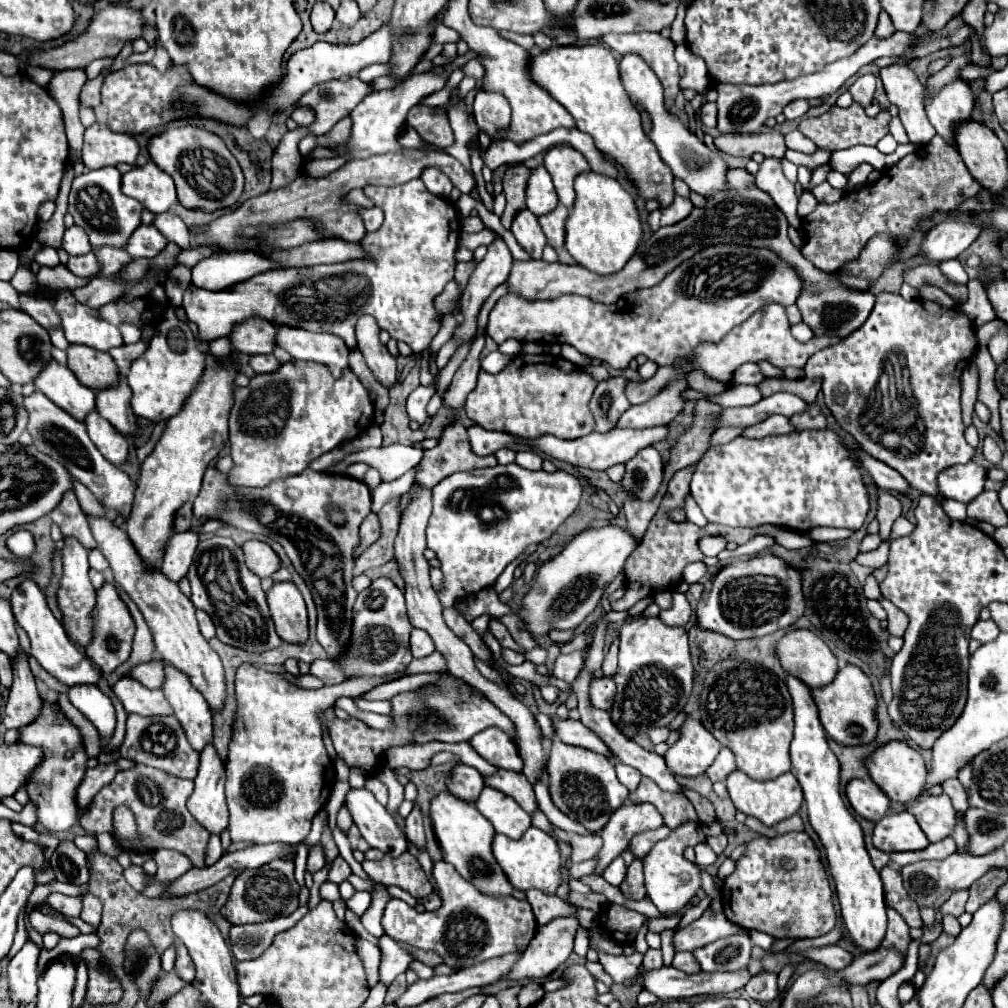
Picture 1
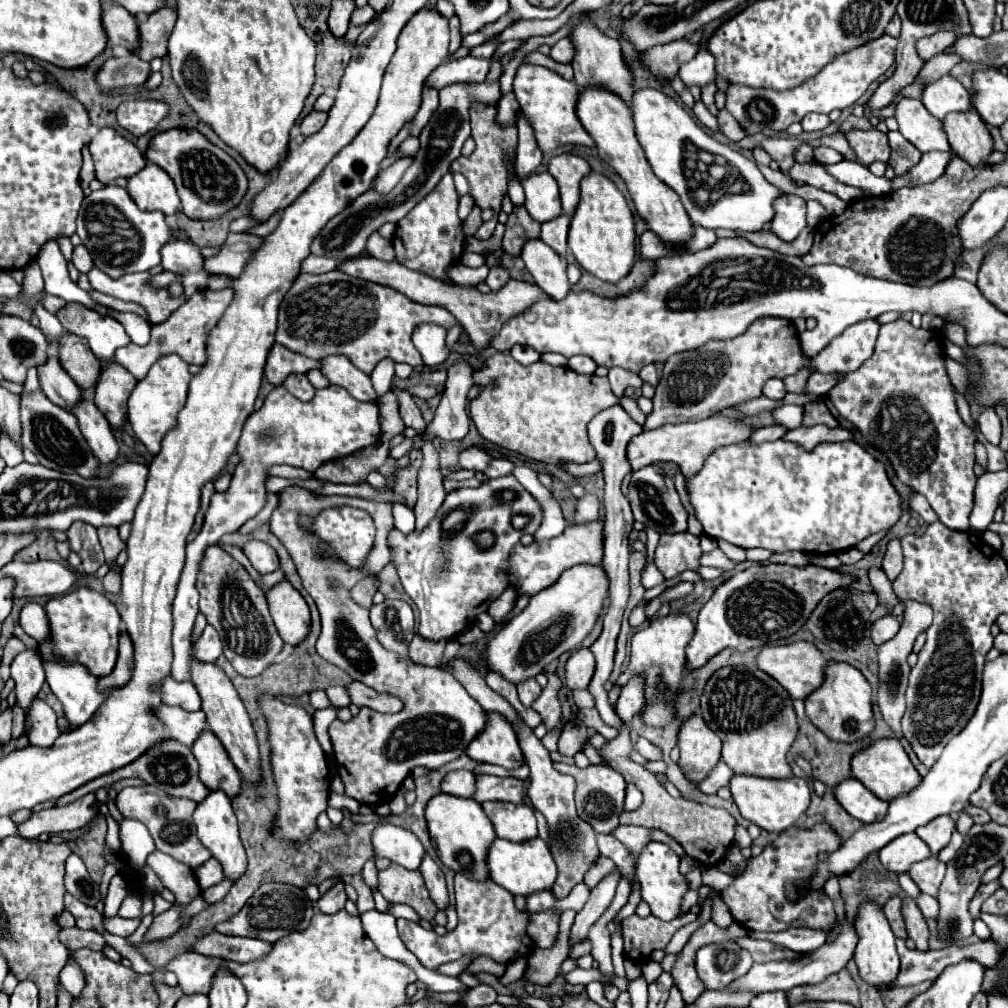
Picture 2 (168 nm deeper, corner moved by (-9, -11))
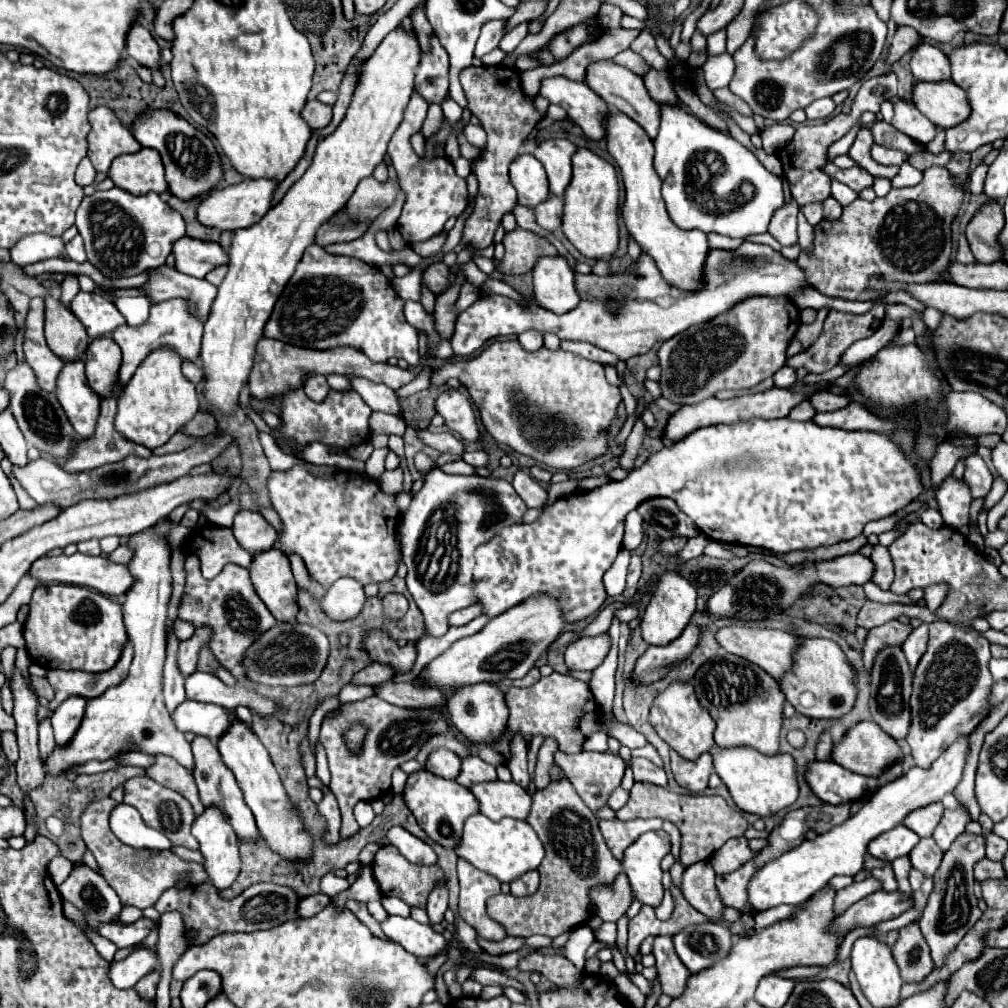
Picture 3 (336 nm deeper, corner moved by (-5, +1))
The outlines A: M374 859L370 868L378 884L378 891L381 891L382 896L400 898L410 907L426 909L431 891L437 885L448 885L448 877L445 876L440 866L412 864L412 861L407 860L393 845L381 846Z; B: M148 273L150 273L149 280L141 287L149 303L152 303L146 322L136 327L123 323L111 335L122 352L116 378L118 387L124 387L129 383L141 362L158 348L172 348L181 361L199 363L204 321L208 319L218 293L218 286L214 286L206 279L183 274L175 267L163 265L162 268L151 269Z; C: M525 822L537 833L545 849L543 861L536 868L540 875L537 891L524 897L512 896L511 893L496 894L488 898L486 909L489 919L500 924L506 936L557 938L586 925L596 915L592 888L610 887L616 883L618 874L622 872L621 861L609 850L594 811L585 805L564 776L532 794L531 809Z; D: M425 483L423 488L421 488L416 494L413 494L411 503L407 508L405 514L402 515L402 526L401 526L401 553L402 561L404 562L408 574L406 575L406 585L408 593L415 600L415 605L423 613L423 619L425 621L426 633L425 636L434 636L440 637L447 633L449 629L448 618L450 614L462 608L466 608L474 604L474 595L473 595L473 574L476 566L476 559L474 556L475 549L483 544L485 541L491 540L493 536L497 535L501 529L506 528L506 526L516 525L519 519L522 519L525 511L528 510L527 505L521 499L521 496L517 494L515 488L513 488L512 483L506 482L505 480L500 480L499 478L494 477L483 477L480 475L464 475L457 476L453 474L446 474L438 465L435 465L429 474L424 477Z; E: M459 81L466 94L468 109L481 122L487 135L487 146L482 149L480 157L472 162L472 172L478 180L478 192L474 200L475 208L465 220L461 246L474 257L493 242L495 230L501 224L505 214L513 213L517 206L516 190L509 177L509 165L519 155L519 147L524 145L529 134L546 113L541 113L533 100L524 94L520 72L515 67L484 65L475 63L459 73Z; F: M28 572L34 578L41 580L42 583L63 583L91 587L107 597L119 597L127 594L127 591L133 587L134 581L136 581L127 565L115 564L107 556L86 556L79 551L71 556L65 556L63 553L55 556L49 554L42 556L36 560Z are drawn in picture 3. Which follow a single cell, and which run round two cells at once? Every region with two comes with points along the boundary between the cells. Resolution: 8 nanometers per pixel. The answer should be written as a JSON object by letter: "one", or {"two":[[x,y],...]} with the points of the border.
{"A":"one","B":{"two":[[152,304],[166,299],[182,298],[188,304],[188,310],[203,323]]},"C":"one","D":"one","E":"one","F":"one"}

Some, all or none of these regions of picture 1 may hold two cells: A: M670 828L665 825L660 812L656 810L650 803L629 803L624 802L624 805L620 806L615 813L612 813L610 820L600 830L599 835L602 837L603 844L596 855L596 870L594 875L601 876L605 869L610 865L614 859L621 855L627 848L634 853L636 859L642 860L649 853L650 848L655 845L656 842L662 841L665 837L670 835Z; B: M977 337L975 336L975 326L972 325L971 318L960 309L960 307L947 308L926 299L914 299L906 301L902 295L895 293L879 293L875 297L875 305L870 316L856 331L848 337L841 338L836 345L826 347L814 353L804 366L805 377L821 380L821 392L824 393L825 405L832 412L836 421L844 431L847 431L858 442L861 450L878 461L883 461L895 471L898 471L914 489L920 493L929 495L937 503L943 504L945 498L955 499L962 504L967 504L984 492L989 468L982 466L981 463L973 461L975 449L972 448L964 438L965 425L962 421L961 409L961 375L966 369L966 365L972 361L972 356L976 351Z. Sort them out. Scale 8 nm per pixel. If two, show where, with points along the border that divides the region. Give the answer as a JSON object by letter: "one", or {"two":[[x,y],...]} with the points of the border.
{"A":{"two":[[664,824],[657,828],[640,830],[627,843],[627,847]]},"B":{"two":[[972,460],[949,466],[936,477],[939,491],[945,497]]}}

